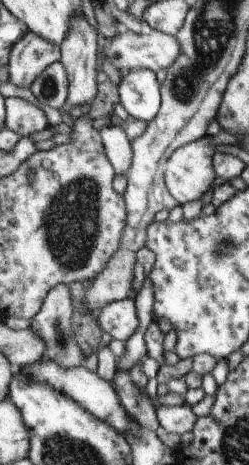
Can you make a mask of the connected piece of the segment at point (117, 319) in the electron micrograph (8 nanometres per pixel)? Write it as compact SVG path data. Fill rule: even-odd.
M125 299L101 310L98 323L107 339L126 341L139 328L139 314L135 299Z

